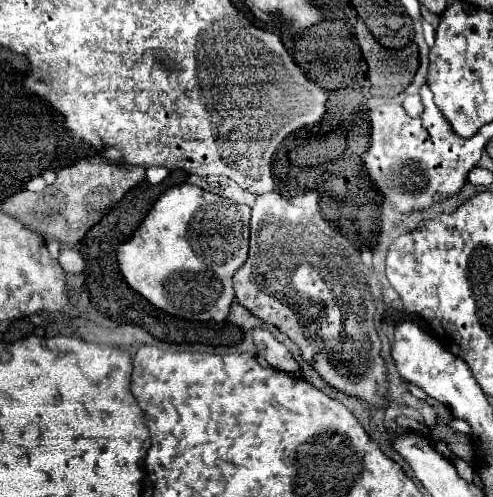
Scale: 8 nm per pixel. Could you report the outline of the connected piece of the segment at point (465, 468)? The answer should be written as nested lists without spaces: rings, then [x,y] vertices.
[[[452,457],[452,463],[454,463],[454,467],[456,467],[456,471],[458,471],[458,475],[460,475],[462,479],[472,481],[474,469],[472,469],[472,465],[470,465],[468,461],[464,461],[464,459],[460,459],[460,457]]]

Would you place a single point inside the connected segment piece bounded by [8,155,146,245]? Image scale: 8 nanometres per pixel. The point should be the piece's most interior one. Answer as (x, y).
(84, 192)

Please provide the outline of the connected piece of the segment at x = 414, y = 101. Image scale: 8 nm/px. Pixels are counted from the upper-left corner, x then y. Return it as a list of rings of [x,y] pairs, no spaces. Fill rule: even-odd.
[[[418,95],[406,97],[406,99],[404,99],[404,109],[408,111],[408,115],[410,115],[410,117],[420,117],[420,115],[422,115],[422,111],[424,111],[422,101],[420,101],[420,97],[418,97]]]

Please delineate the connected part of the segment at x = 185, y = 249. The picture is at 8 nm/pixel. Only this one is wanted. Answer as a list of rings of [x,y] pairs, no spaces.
[[[176,185],[160,195],[146,219],[124,245],[118,247],[118,267],[126,283],[158,309],[194,321],[224,321],[234,297],[232,275],[248,257],[250,207],[232,203],[196,185]]]

